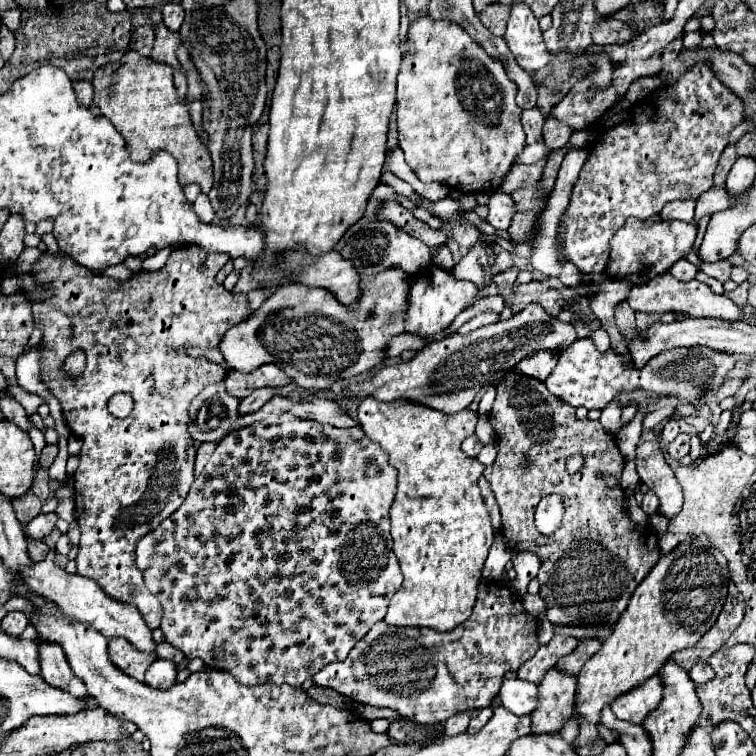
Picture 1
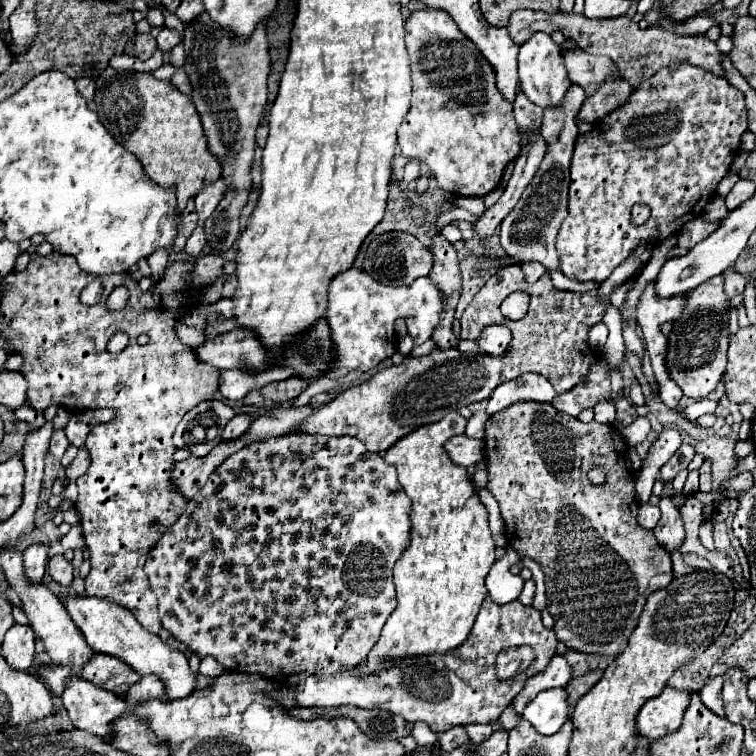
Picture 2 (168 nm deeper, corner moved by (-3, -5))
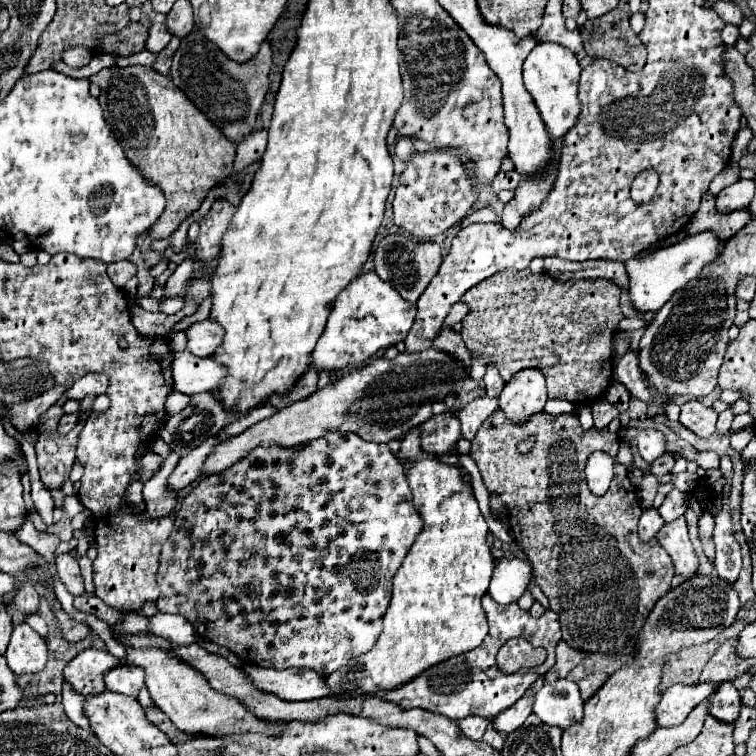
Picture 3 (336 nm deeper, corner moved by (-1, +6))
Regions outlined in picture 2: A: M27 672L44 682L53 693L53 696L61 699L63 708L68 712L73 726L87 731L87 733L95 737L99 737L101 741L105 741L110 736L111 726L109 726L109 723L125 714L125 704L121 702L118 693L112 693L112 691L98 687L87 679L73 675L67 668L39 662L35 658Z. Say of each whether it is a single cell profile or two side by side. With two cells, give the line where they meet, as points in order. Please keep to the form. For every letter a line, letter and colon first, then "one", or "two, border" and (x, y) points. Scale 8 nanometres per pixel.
A: two, border (73, 675), (64, 682), (60, 697)

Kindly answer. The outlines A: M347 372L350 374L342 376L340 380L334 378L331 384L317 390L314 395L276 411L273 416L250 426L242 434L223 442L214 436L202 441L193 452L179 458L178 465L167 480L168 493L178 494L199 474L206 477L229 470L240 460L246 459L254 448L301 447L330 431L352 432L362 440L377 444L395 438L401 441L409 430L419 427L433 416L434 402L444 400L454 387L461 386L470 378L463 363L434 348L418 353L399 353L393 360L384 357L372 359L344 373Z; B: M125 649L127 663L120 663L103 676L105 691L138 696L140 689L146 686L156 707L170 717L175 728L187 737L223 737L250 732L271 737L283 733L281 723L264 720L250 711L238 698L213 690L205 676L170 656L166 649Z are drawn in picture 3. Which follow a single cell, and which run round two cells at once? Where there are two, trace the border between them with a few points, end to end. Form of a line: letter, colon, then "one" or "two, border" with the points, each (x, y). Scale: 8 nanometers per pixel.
A: two, border (219, 441), (205, 458), (201, 465), (200, 473)
B: two, border (127, 663), (138, 665), (144, 670), (145, 685)

